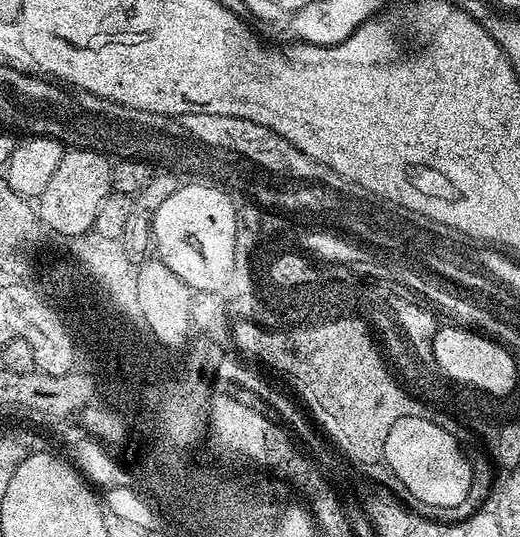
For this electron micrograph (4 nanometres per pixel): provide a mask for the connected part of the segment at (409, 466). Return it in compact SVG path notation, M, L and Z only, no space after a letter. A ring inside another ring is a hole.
M421 416L399 418L387 429L391 433L388 439L391 463L387 466L391 477L398 479L425 504L450 508L466 500L470 492L473 463L464 455L464 446L454 436Z

